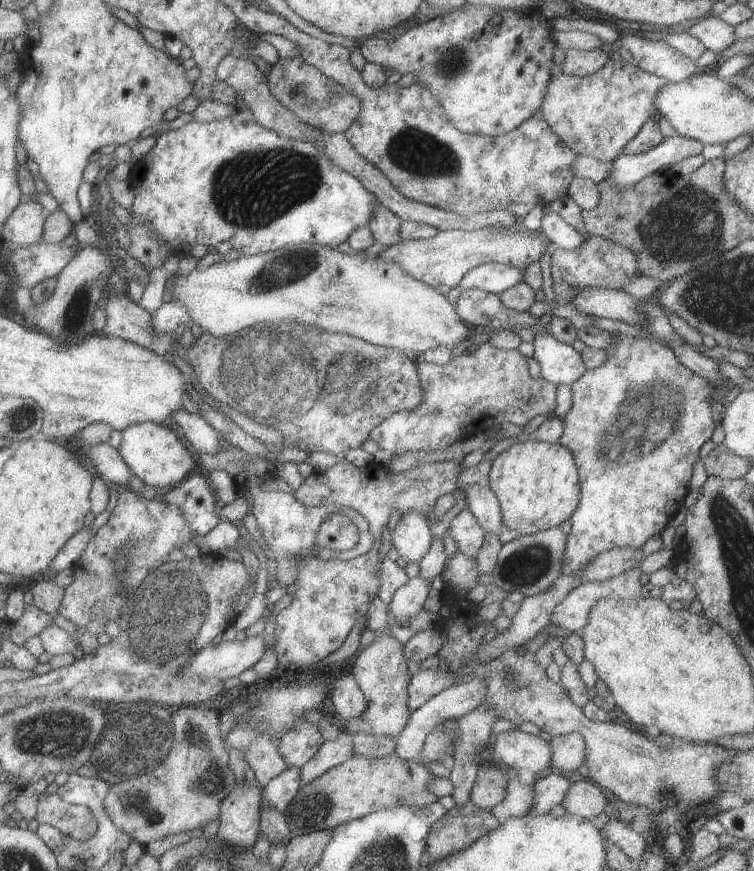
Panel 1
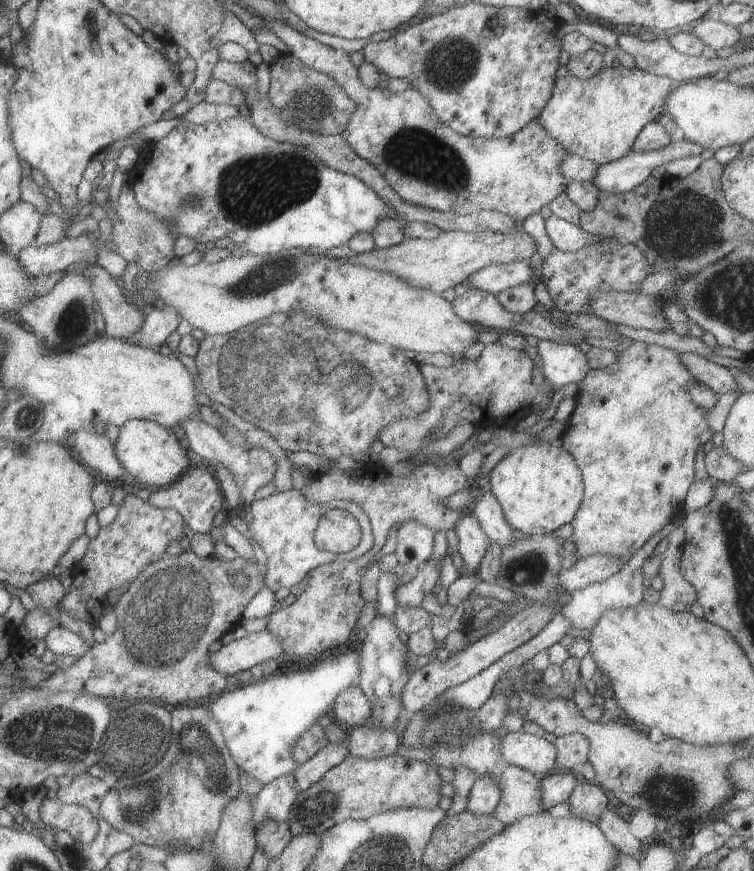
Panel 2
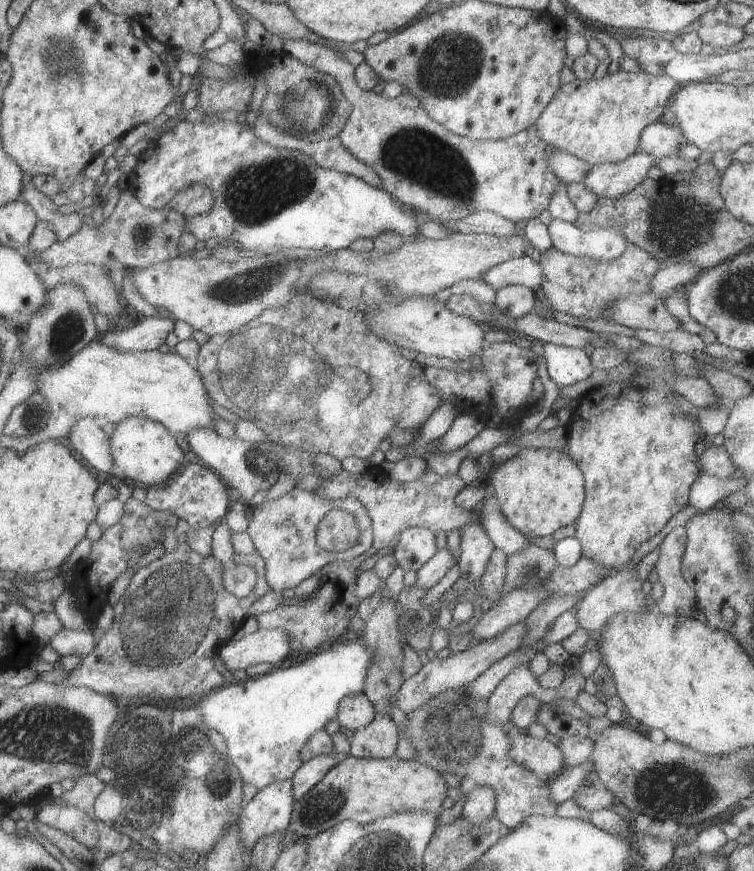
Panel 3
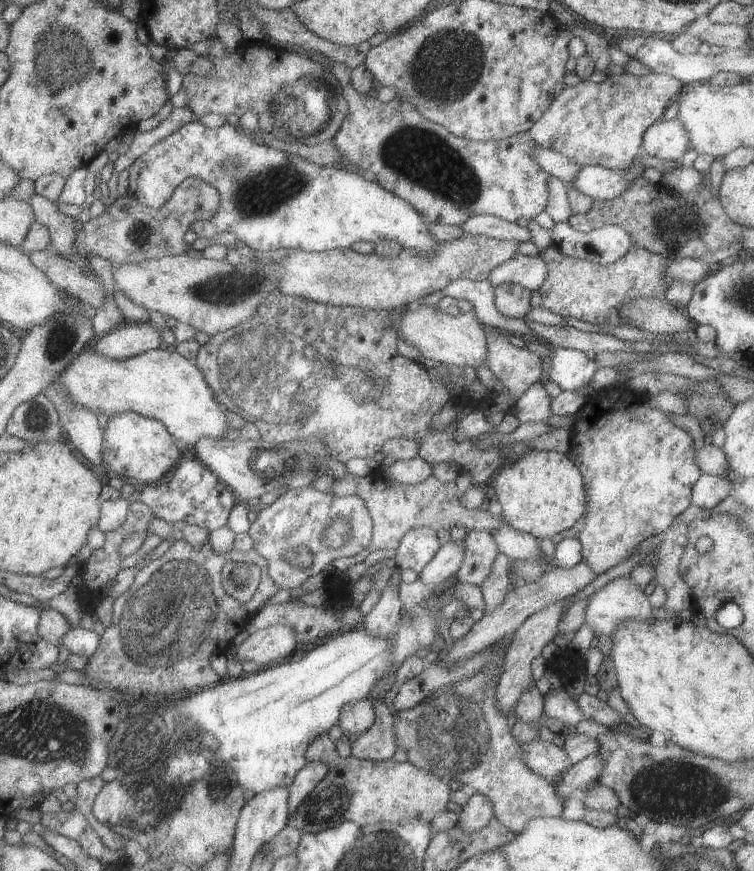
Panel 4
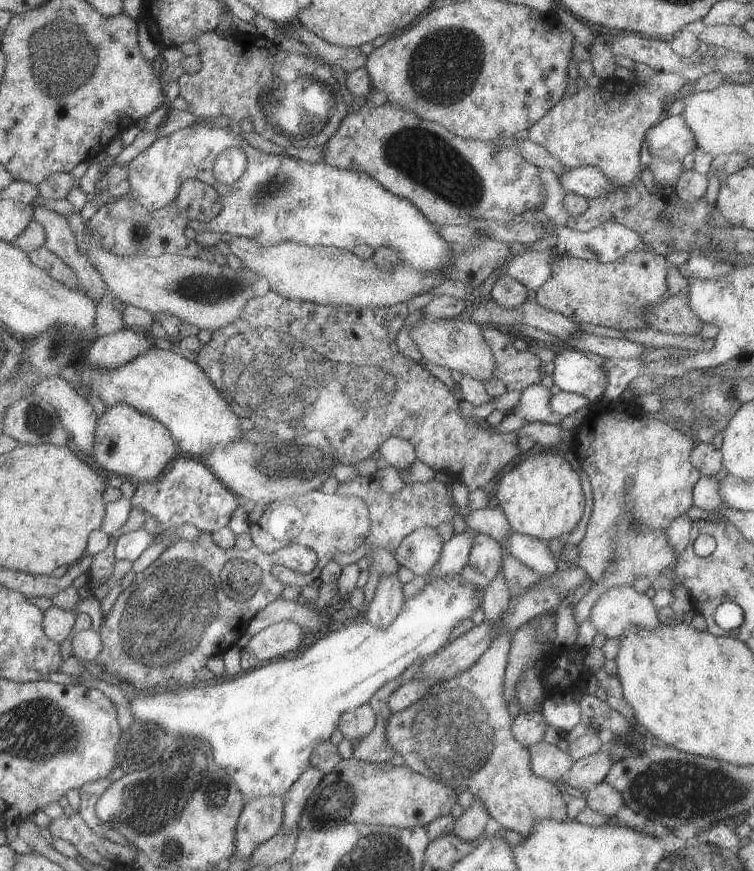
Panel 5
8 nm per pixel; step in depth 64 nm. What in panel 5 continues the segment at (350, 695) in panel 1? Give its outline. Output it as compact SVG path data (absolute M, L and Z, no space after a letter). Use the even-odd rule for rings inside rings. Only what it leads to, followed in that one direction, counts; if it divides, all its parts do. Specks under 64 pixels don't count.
M364 702L353 710L343 712L338 722L338 730L344 738L355 743L365 738L373 730L375 722L375 711L368 702Z

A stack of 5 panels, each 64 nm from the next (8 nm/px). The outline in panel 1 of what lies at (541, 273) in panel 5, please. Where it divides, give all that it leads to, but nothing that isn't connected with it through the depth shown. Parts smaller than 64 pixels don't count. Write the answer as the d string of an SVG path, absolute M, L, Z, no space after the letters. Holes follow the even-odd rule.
M484 263L469 270L459 280L457 288L458 291L480 289L499 295L503 290L523 281L523 269L500 263Z

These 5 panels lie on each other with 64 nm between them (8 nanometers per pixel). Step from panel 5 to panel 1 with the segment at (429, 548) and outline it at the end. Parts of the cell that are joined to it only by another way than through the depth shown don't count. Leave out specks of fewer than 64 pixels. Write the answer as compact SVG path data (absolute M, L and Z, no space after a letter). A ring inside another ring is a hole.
M415 512L401 515L390 536L392 546L407 563L418 564L428 552L432 541L427 520Z

